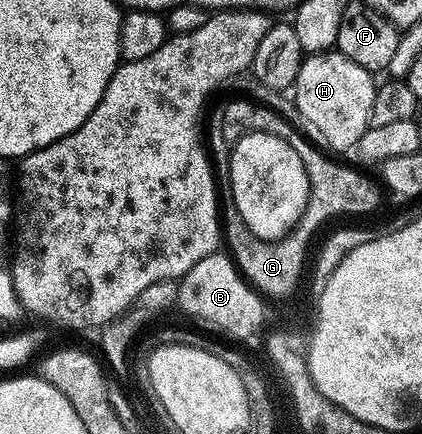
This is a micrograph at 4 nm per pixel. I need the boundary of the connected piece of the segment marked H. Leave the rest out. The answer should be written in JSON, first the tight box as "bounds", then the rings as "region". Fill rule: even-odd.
{"bounds":[291,52,377,150],"region":[[[326,52],[310,54],[302,61],[299,76],[291,87],[291,95],[297,101],[297,110],[305,117],[307,125],[317,130],[317,134],[333,150],[350,150],[356,147],[357,142],[370,128],[371,104],[375,104],[377,86],[373,82],[374,75],[370,71],[359,68],[355,60],[347,60],[340,52]]]}

